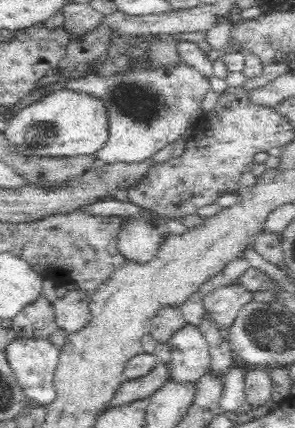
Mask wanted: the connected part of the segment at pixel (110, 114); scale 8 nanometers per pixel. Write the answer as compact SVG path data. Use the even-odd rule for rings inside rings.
M109 32L105 52L102 58L80 78L71 80L63 86L66 90L83 93L99 99L107 113L107 142L96 152L102 164L139 162L153 156L167 144L175 143L183 134L188 133L189 119L200 108L205 94L211 90L211 82L207 76L187 65L180 57L171 64L156 64L152 60L152 48L163 39L159 34L120 34ZM119 59L125 61L125 66L113 72L106 72L109 65L114 65Z

